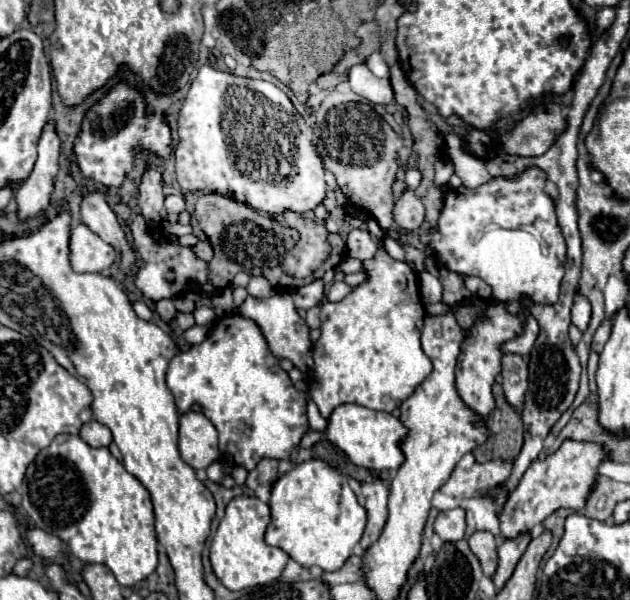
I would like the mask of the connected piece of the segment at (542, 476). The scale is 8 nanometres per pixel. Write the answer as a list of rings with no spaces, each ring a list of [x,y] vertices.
[[[566,440],[554,454],[546,456],[546,460],[534,460],[500,512],[502,538],[514,540],[520,534],[532,532],[534,526],[542,524],[544,518],[558,508],[580,510],[594,486],[596,468],[602,460],[604,450],[598,444],[576,444],[574,440]]]

